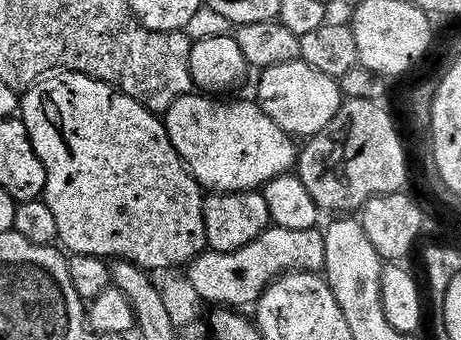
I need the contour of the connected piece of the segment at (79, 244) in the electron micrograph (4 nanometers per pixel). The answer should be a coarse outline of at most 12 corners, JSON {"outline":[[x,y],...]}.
{"outline":[[77,70],[20,98],[71,255],[207,249],[206,194],[145,101]]}

